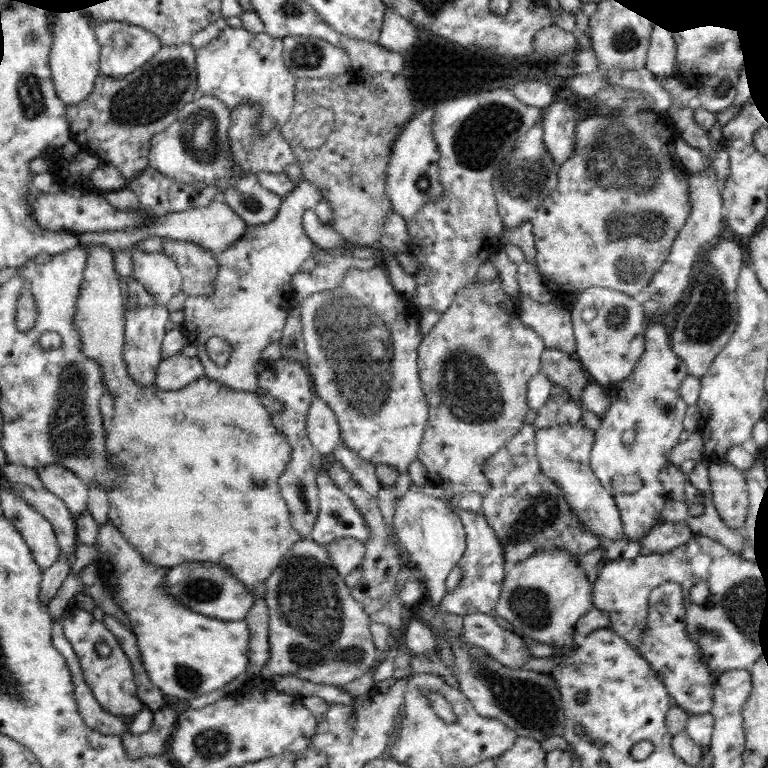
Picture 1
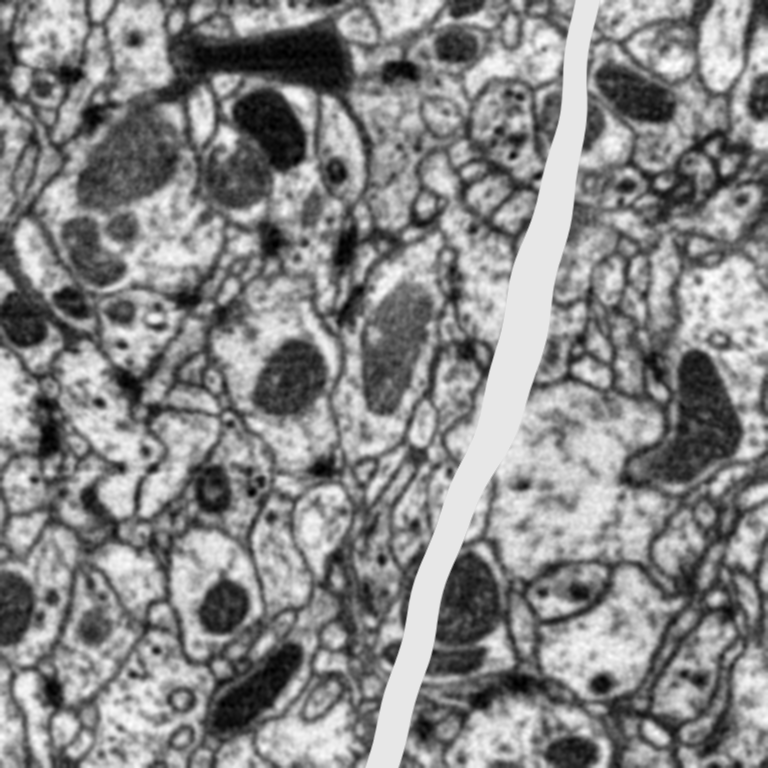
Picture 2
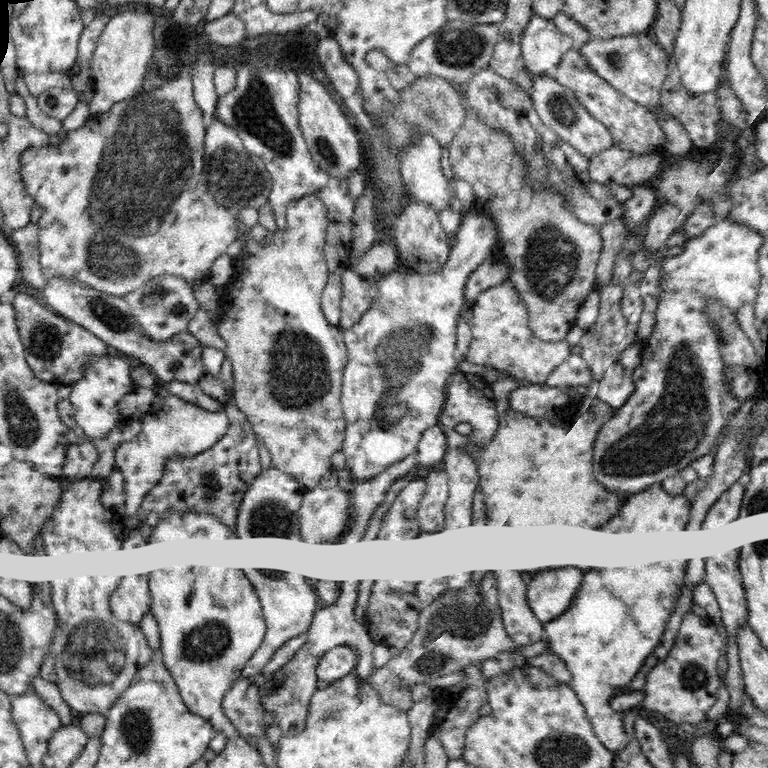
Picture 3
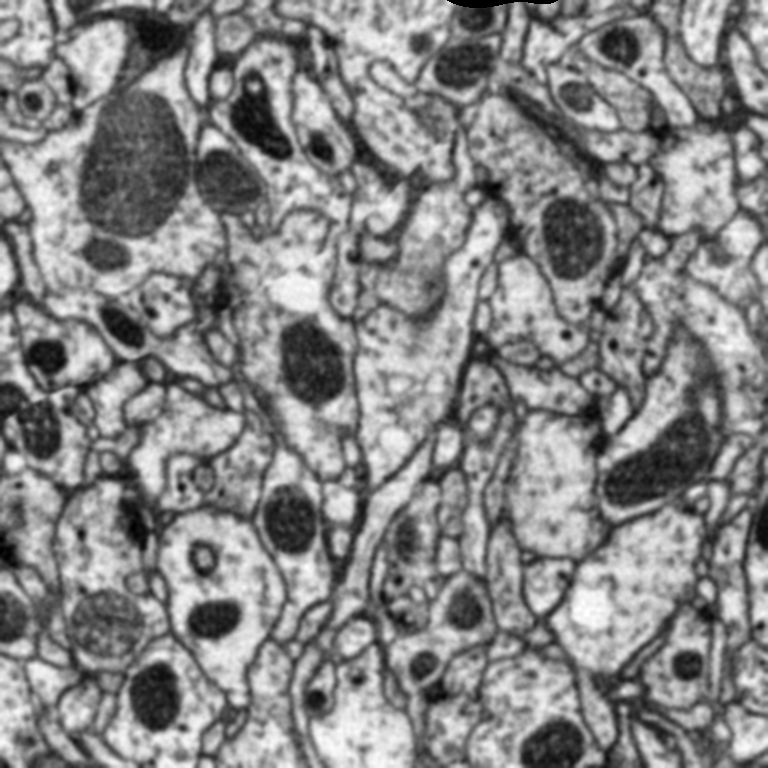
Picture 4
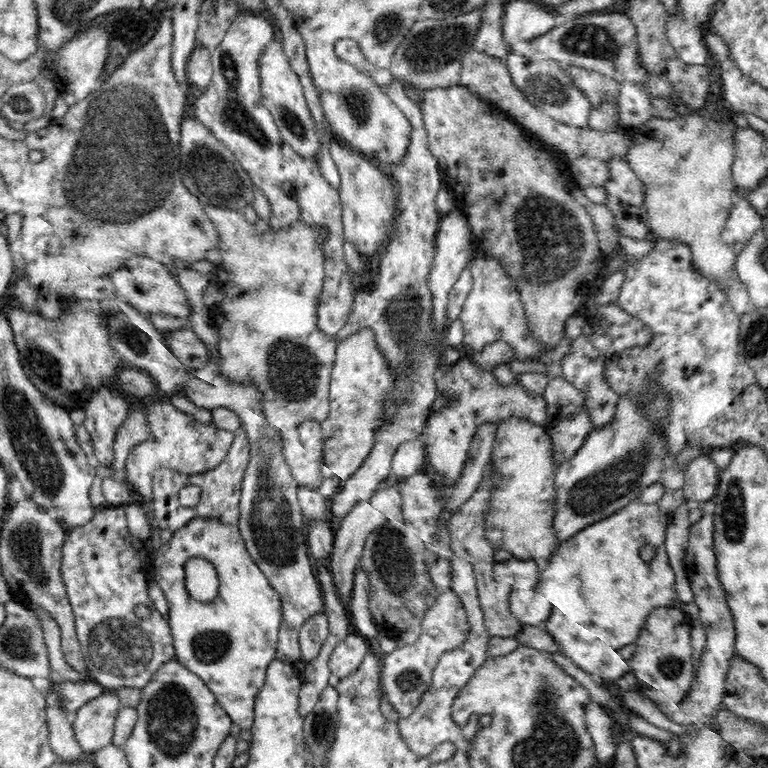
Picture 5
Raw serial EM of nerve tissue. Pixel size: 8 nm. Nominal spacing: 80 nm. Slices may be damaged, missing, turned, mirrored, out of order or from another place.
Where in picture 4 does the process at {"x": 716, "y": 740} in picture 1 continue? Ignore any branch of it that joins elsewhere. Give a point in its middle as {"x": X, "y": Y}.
{"x": 49, "y": 684}

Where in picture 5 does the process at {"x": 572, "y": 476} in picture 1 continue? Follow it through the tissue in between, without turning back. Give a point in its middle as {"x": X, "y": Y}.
{"x": 178, "y": 442}

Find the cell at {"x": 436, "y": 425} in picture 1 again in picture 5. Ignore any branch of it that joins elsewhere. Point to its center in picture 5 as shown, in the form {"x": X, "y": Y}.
{"x": 271, "y": 346}

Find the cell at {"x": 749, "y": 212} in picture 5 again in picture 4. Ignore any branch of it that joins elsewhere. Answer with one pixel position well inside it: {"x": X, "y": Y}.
{"x": 741, "y": 239}

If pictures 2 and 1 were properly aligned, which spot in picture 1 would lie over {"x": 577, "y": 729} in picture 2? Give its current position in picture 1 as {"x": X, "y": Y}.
{"x": 208, "y": 725}

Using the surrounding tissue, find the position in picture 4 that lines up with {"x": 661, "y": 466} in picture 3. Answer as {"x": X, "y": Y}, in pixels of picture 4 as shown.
{"x": 672, "y": 487}

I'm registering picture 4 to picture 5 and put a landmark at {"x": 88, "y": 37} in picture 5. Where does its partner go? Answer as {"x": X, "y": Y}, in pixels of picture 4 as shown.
{"x": 97, "y": 35}

